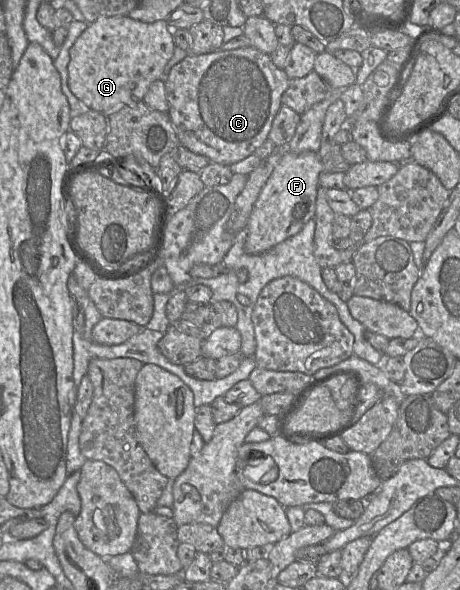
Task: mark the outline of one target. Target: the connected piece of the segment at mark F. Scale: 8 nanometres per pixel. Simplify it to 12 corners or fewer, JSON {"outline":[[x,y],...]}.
{"outline":[[282,149],[244,250],[263,253],[315,215],[323,163]]}

